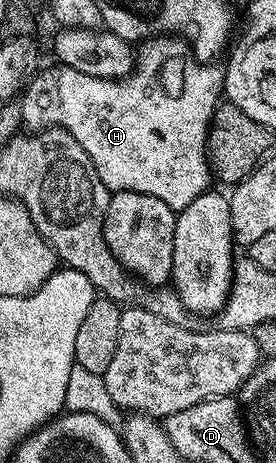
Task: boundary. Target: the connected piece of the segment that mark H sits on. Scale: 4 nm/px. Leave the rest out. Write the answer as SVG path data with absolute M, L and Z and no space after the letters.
M179 37L148 39L138 48L135 56L134 71L126 75L124 79L91 77L89 73L81 73L81 69L73 69L72 67L64 67L62 65L47 67L43 72L40 70L38 73L30 76L29 82L26 84L25 90L21 95L23 105L22 126L30 129L32 132L42 131L45 127L64 127L79 142L81 149L85 149L85 153L89 153L89 161L93 161L93 169L97 169L97 177L101 177L101 181L105 184L108 191L112 193L117 191L149 193L149 197L157 197L157 201L165 201L165 205L169 205L178 213L184 207L189 206L198 195L203 194L204 191L212 186L213 172L207 154L207 132L211 130L211 119L215 115L215 109L219 106L225 95L223 89L224 68L216 65L214 62L200 63L198 59L188 54L188 51L188 44Z

